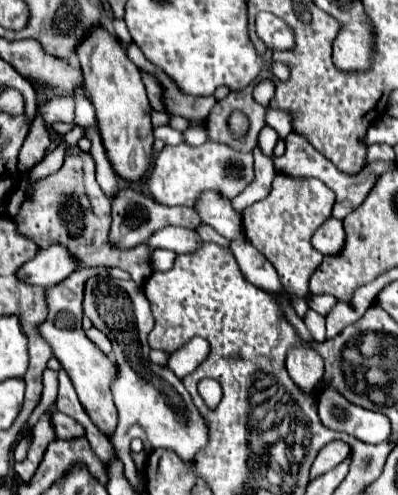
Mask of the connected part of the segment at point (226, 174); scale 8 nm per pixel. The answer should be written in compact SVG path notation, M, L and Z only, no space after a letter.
M206 141L200 147L192 145L166 145L154 161L154 171L148 179L152 197L168 207L194 207L204 191L216 191L224 199L234 199L254 181L254 157L252 153L236 151L224 143Z

